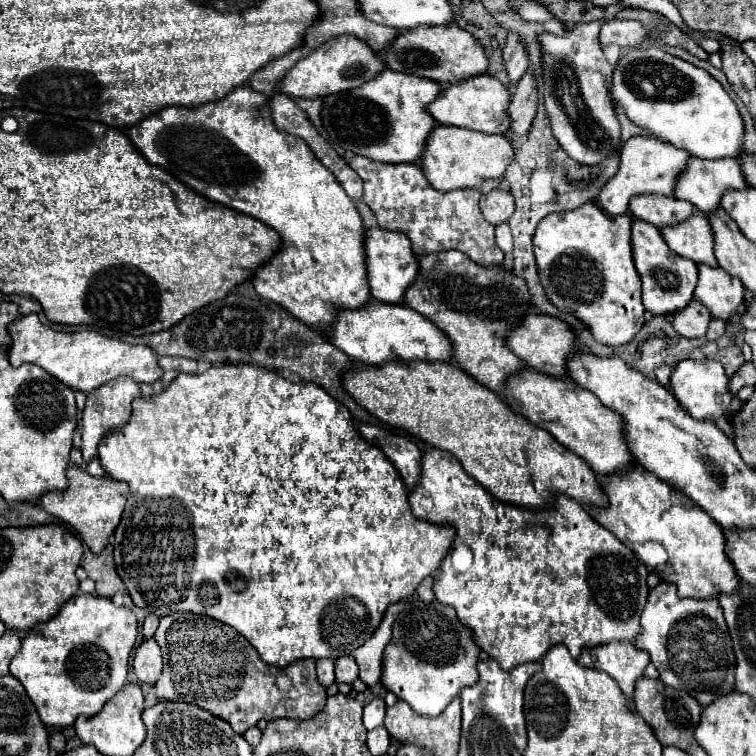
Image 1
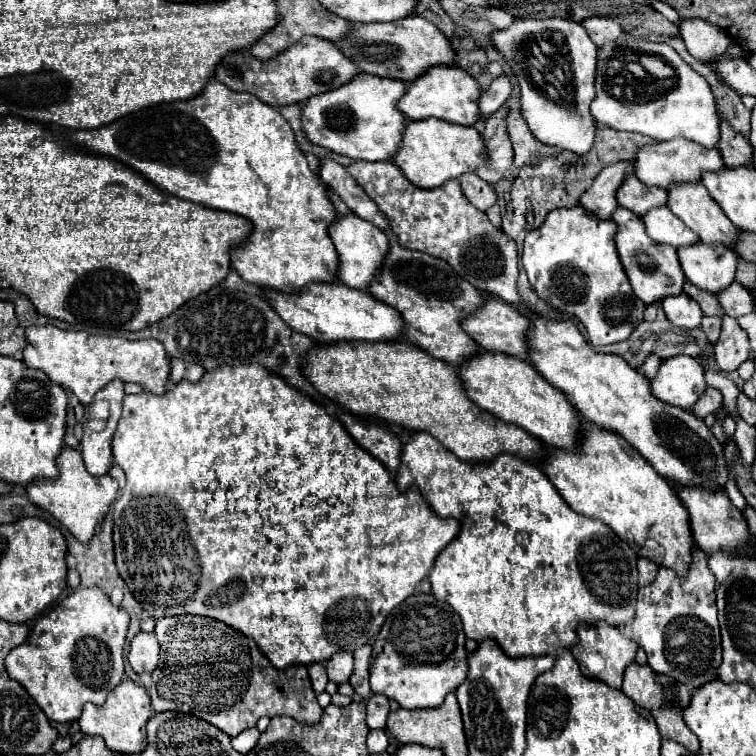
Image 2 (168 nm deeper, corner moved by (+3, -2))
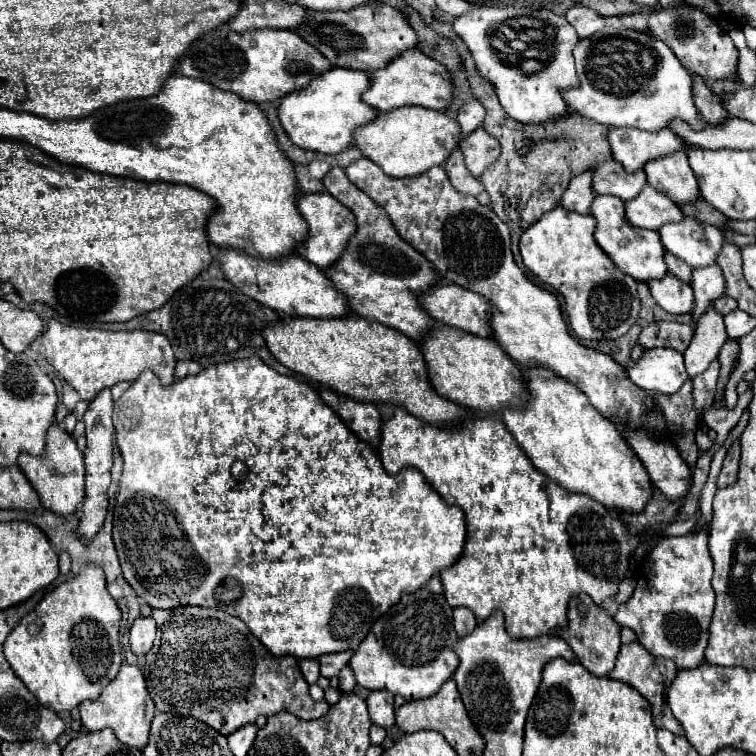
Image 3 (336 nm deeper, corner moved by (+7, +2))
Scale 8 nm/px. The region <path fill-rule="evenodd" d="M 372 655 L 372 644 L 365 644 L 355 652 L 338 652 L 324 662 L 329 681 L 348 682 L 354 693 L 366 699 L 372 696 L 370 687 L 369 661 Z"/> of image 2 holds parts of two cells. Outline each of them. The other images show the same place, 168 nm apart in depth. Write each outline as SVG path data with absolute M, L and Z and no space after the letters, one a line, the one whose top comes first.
M365 644L352 652L354 657L353 674L348 683L353 687L354 693L366 699L372 696L370 687L369 661L372 655L372 644Z
M338 652L324 662L324 665L329 681L339 686L340 683L348 682L353 674L354 657L352 652Z

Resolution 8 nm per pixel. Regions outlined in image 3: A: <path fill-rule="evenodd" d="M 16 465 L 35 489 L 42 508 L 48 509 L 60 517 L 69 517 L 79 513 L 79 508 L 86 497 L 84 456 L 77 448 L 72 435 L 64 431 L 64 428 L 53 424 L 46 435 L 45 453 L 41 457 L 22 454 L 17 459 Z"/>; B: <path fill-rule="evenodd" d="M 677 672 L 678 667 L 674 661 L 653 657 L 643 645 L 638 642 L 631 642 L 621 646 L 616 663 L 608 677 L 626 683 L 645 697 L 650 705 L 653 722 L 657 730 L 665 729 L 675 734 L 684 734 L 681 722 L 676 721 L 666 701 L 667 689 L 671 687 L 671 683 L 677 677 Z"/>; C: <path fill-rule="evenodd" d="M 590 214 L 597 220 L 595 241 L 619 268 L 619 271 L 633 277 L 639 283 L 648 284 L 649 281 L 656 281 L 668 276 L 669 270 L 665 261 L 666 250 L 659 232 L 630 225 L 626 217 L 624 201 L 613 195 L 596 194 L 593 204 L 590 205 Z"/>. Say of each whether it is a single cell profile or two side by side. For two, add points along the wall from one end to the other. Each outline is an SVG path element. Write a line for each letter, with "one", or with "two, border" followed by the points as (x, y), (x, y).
A: one
B: one
C: one

